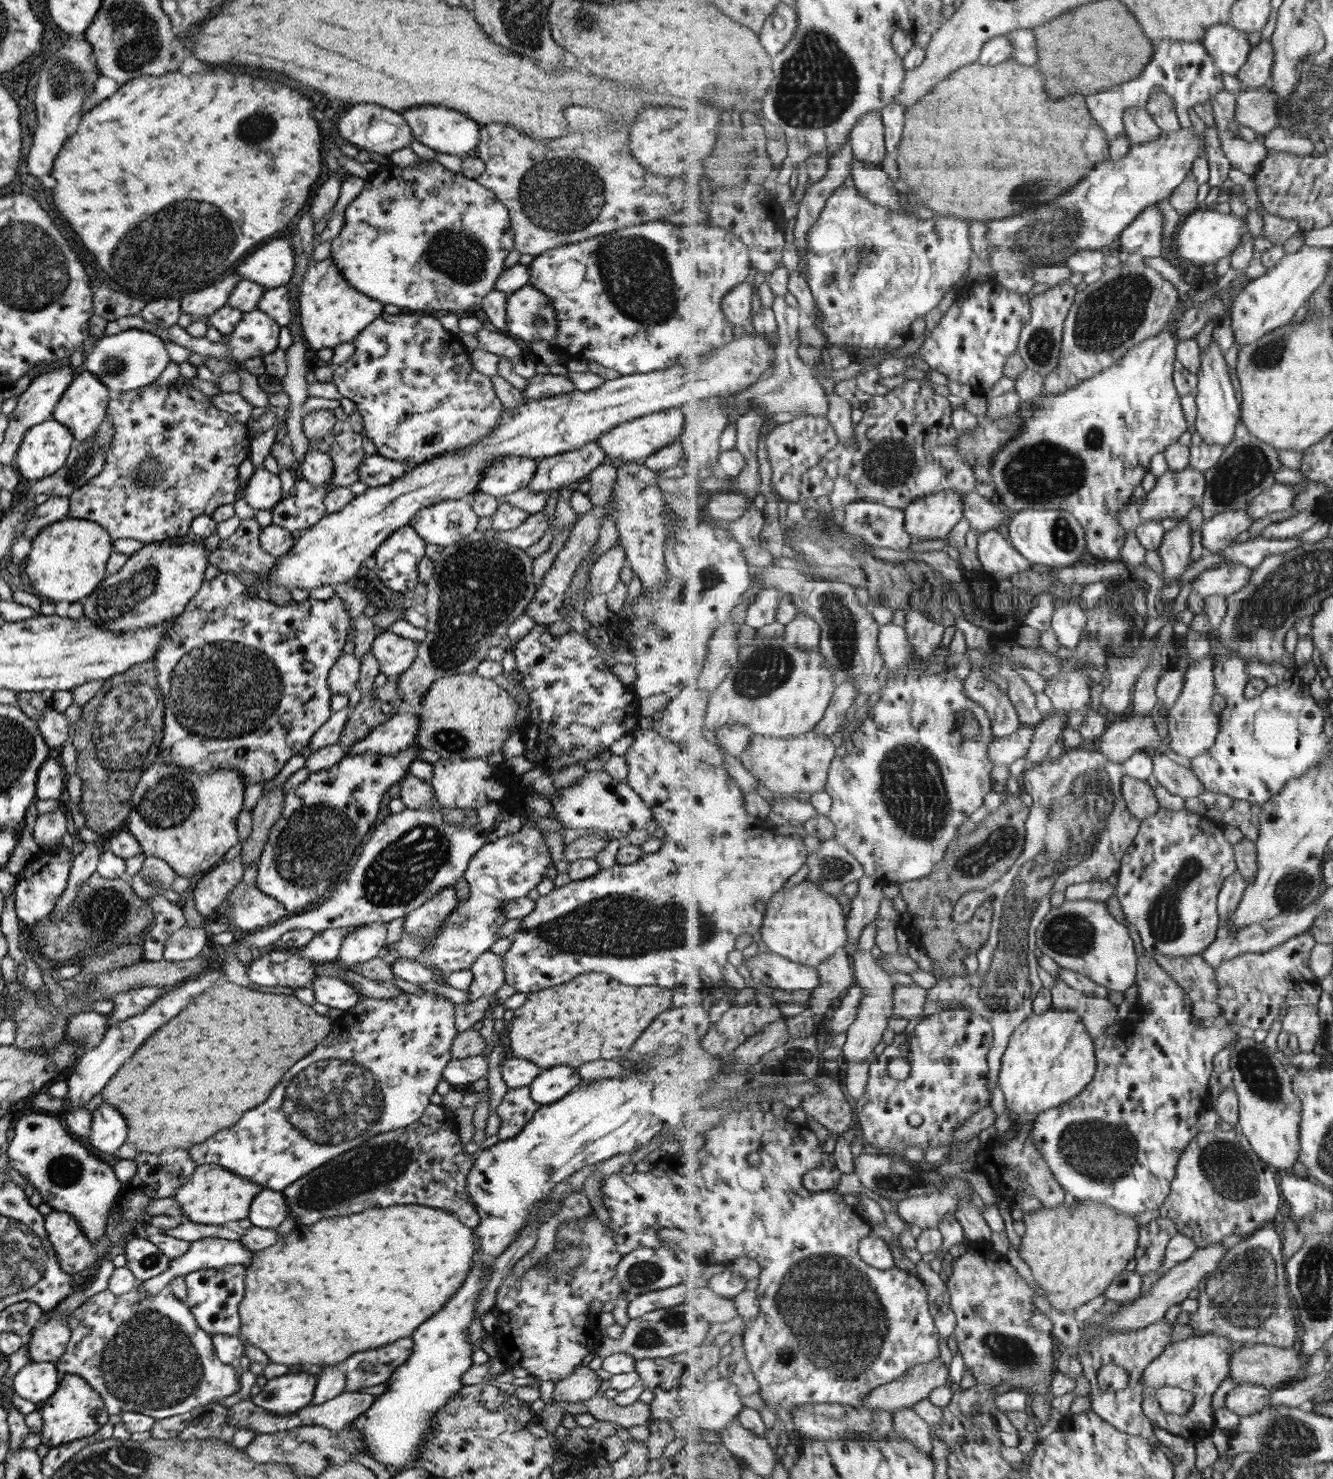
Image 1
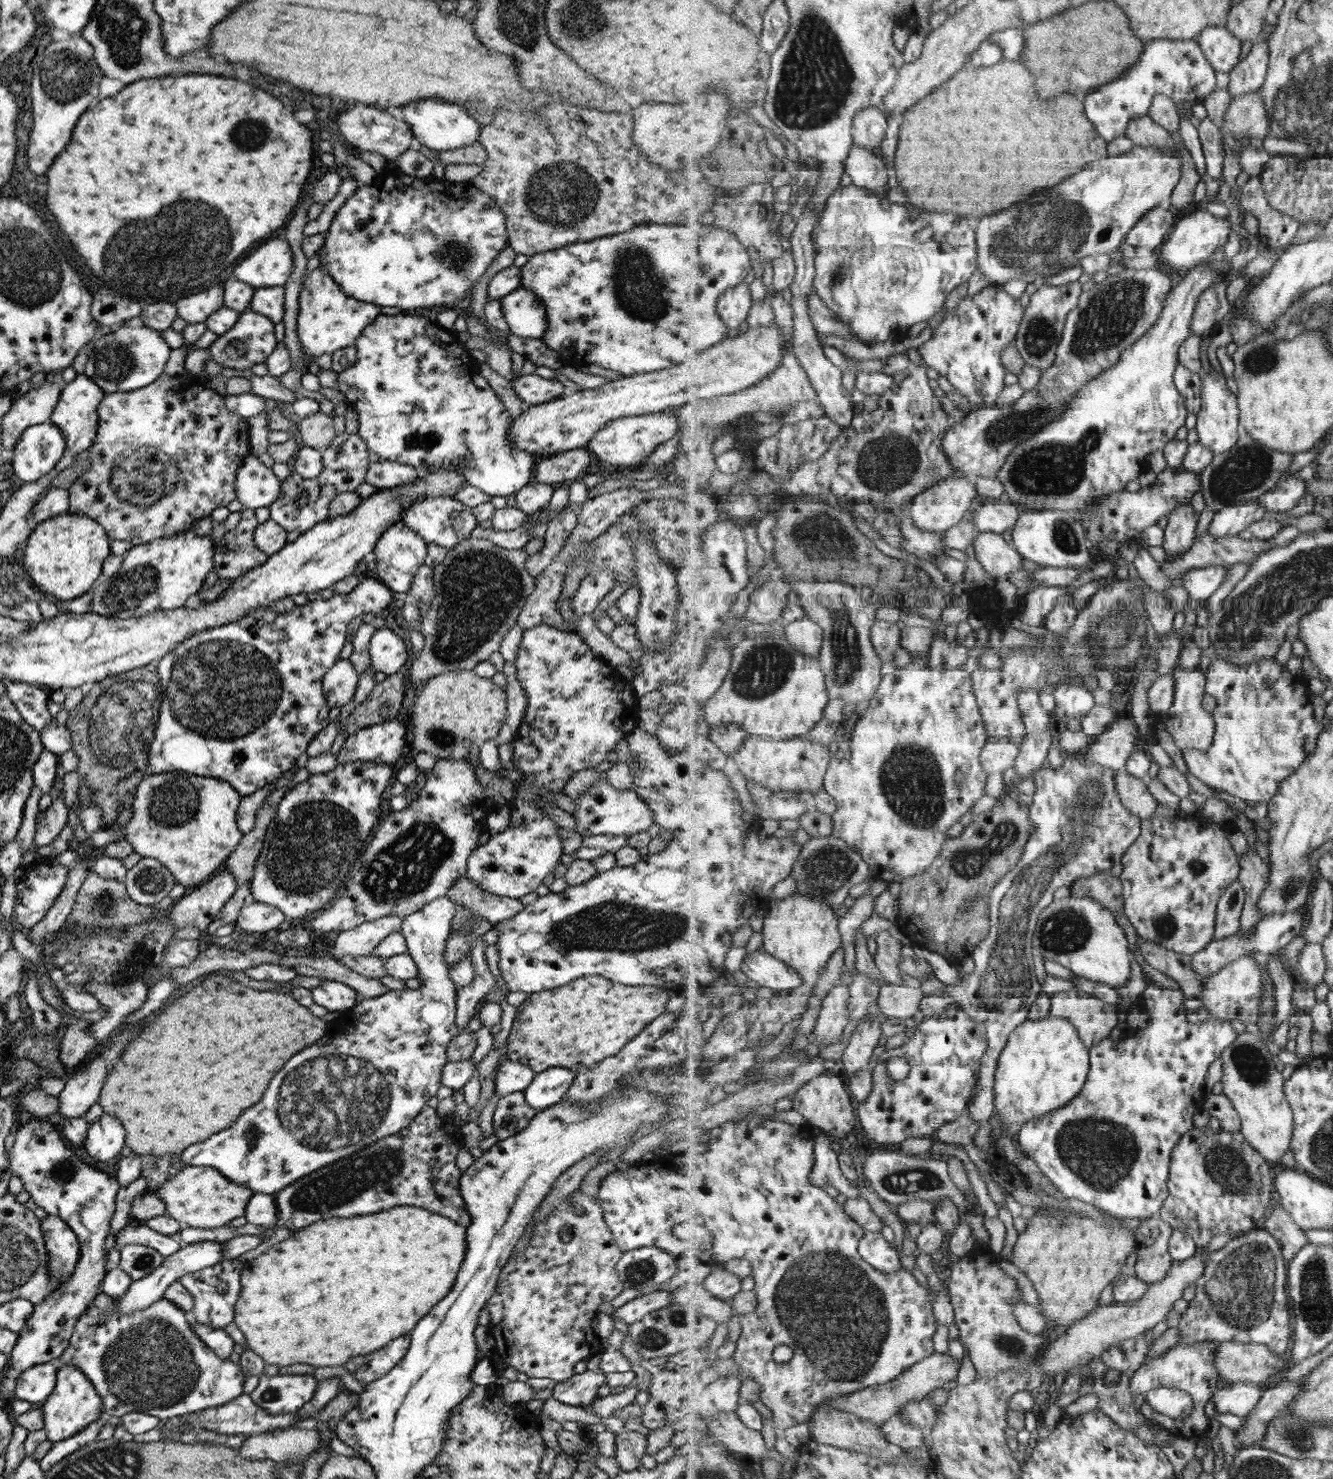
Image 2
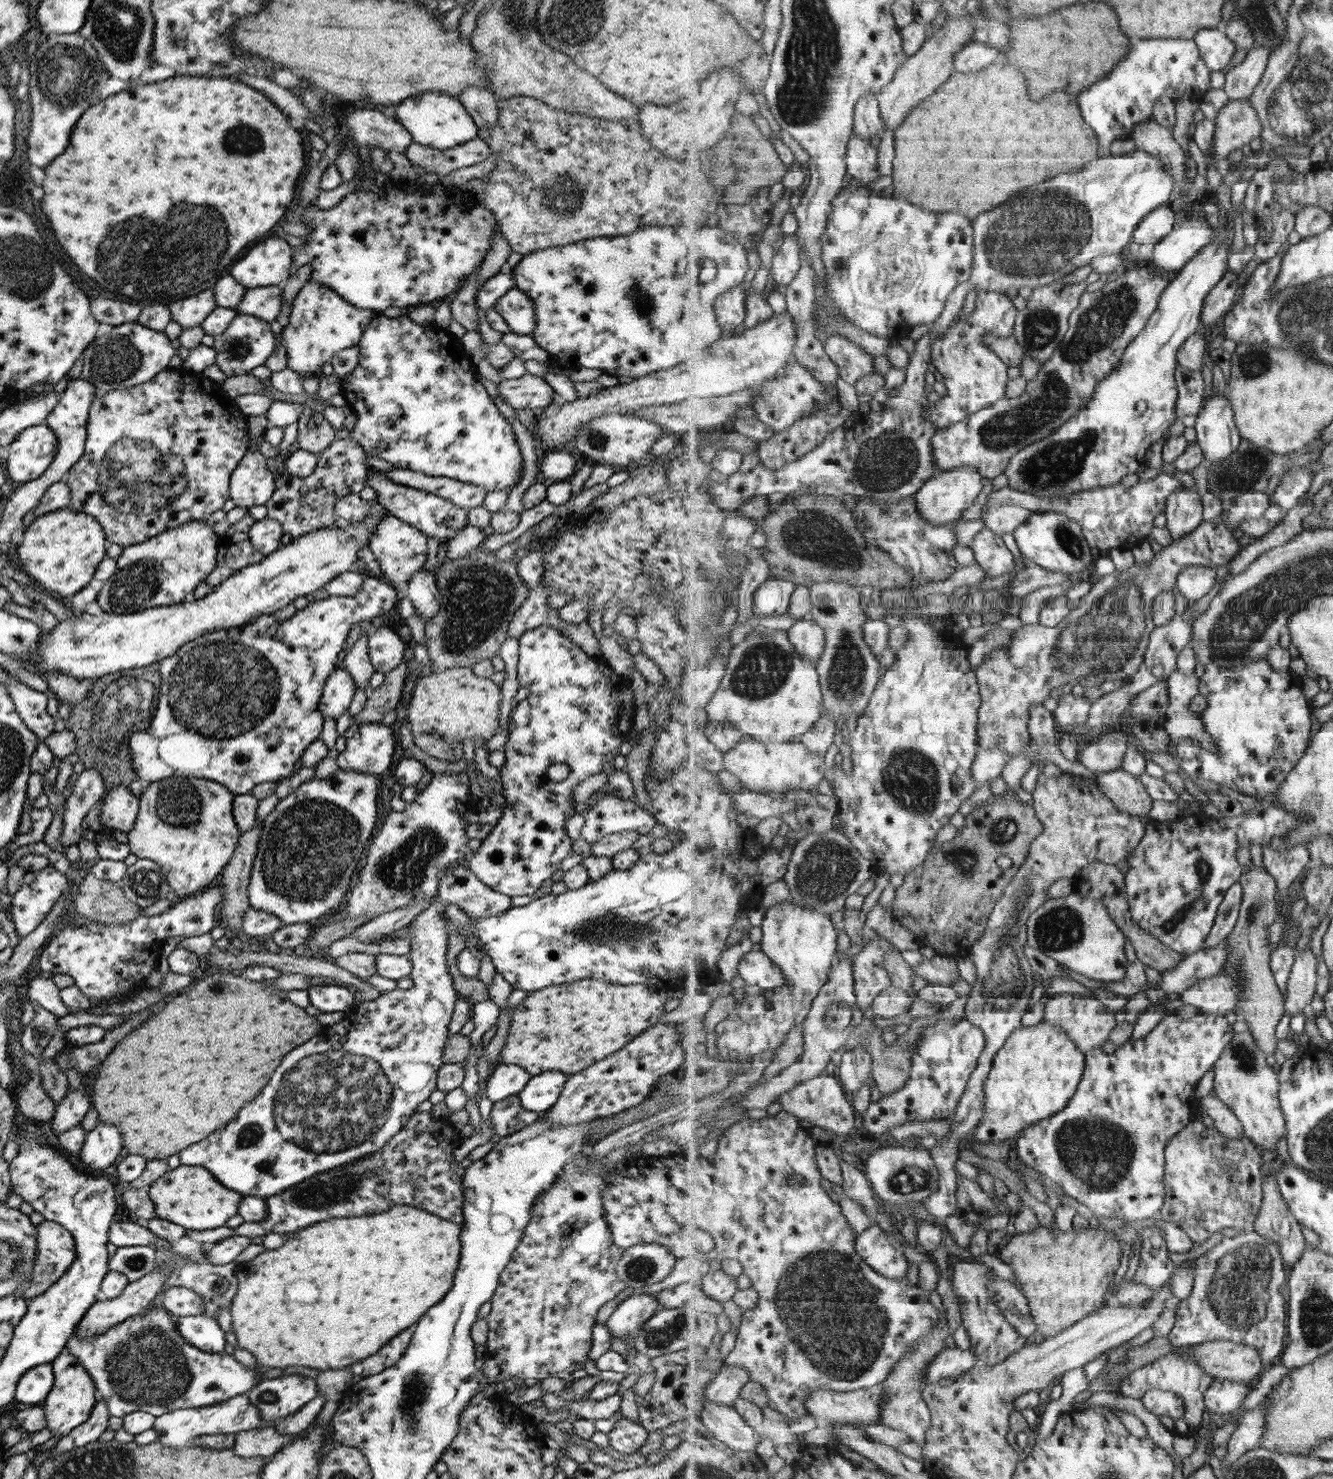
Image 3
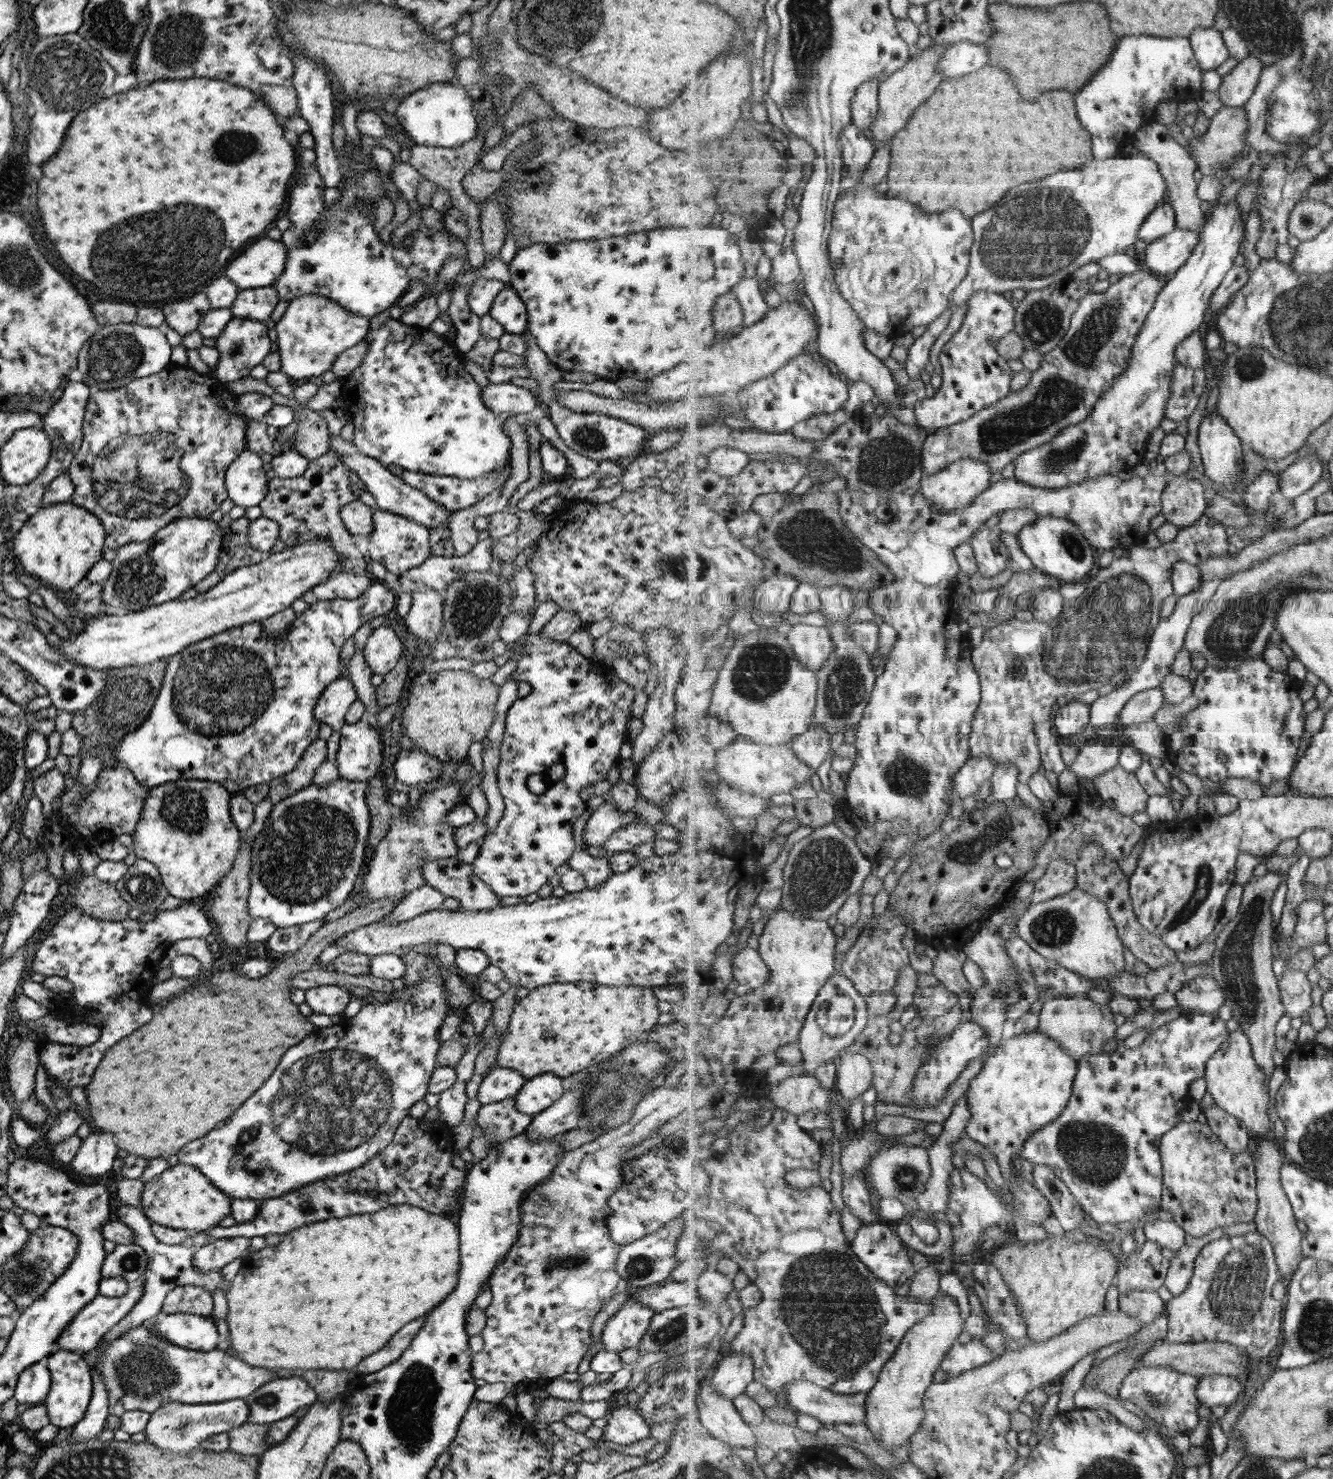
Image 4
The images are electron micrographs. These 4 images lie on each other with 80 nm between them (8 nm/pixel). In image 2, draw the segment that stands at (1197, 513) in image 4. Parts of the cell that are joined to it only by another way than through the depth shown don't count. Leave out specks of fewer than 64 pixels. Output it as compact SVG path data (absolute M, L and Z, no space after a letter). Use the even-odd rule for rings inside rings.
M1191 504L1175 508L1175 512L1171 512L1165 529L1166 539L1162 546L1167 559L1174 561L1194 545L1198 520L1199 516L1195 514L1195 508Z

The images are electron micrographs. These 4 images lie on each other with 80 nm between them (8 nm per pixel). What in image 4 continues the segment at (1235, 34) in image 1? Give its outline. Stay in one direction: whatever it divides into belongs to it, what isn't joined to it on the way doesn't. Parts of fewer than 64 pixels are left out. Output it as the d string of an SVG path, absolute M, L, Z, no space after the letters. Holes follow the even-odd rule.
M1199 28L1191 34L1190 40L1203 70L1215 70L1225 65L1231 57L1222 32L1215 28Z

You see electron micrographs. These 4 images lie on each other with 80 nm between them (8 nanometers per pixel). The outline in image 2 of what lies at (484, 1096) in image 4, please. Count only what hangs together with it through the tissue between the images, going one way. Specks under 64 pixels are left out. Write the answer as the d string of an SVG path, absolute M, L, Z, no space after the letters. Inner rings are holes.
M507 1060L495 1069L492 1076L494 1094L501 1097L511 1092L522 1091L535 1073L527 1065Z

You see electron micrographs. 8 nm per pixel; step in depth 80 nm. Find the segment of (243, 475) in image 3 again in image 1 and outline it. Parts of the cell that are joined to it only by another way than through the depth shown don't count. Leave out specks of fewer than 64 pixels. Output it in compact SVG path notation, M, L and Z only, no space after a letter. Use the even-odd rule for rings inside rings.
M254 467L253 474L245 482L242 499L254 510L270 510L281 499L278 476L263 467Z

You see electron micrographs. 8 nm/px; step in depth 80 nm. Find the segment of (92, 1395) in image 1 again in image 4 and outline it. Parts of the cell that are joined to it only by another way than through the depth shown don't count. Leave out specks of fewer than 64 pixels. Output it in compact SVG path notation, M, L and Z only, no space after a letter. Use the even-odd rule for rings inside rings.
M65 1350L51 1353L46 1358L46 1367L50 1374L50 1385L41 1404L44 1405L48 1422L59 1429L73 1427L83 1418L91 1400L90 1368L81 1354Z

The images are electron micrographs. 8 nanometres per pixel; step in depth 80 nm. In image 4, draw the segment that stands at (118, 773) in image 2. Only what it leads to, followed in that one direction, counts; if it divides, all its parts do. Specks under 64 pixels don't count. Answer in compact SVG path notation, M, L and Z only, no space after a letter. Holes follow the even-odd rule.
M161 659L149 664L111 667L105 670L106 681L103 692L91 704L71 715L70 728L75 730L82 740L80 758L85 753L93 751L101 759L103 769L123 765L110 752L123 735L139 728L138 725L147 720L149 710L160 689L165 667L166 660Z

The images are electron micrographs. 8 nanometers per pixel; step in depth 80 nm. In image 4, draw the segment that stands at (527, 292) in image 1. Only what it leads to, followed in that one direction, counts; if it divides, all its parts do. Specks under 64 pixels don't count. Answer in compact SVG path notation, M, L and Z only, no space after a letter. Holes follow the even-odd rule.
M512 287L499 291L492 299L488 315L503 327L505 333L523 332L527 324L525 305Z

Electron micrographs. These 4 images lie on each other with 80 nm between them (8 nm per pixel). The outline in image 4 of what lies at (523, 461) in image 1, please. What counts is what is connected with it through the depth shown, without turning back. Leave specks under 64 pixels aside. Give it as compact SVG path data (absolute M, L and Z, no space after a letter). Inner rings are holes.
M392 318L389 321L385 321L377 329L373 329L373 331L368 330L366 336L367 339L364 341L367 341L368 345L365 357L350 375L341 381L339 394L343 398L344 408L349 414L350 422L353 425L352 444L355 445L357 452L377 460L383 467L394 464L403 471L436 476L455 476L459 480L477 480L481 476L485 478L485 476L491 476L493 472L501 472L503 470L505 463L510 462L510 438L501 429L501 417L499 414L495 414L486 406L483 406L483 401L480 397L480 387L473 381L471 375L463 369L463 353L454 349L454 341L449 341L449 339L445 339L444 335L435 334L427 328L407 325L400 319Z

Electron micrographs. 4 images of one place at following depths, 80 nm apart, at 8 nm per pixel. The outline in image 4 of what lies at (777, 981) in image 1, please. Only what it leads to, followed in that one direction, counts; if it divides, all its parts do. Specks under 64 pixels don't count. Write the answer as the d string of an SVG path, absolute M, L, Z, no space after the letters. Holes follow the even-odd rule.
M745 947L732 959L733 978L739 985L747 985L752 990L769 984L771 969L763 961L759 950Z

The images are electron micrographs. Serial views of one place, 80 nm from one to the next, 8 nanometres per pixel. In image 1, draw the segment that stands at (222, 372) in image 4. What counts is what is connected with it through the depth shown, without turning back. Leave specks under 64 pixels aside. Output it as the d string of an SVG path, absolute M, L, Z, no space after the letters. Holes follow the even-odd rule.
M255 308L242 313L239 322L234 324L232 331L226 336L226 341L221 339L218 342L210 342L205 339L204 336L201 338L191 338L184 328L176 324L169 328L159 328L159 326L155 326L155 324L145 322L145 320L138 315L123 316L123 318L117 318L117 320L112 320L111 322L108 321L104 329L107 335L117 334L128 328L141 329L149 331L149 333L158 336L162 340L173 342L173 344L177 344L177 346L184 346L191 350L191 352L195 352L195 354L213 356L213 358L227 358L227 356L230 356L234 358L236 362L243 363L243 360L246 358L254 356L262 357L263 355L273 352L277 348L277 333L279 327L280 326L272 318L269 318L264 312Z

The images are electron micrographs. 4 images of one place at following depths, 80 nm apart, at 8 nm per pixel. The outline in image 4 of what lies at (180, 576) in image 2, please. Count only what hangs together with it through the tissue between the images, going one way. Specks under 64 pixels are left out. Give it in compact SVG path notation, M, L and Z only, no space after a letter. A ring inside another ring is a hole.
M182 518L179 520L175 520L175 522L170 522L163 526L163 528L159 528L153 533L151 538L144 540L143 542L130 542L120 546L116 549L115 558L110 560L111 570L109 576L105 580L105 584L103 584L102 590L100 591L101 595L101 603L106 604L108 608L111 608L110 614L117 615L119 613L133 613L141 610L145 610L149 608L151 605L155 606L157 604L161 604L173 599L179 599L181 594L185 592L187 589L193 588L193 586L197 585L203 578L206 578L210 572L213 572L215 565L218 561L218 554L221 548L222 541L222 531L218 527L218 524L212 522L210 519L201 519L201 518Z

